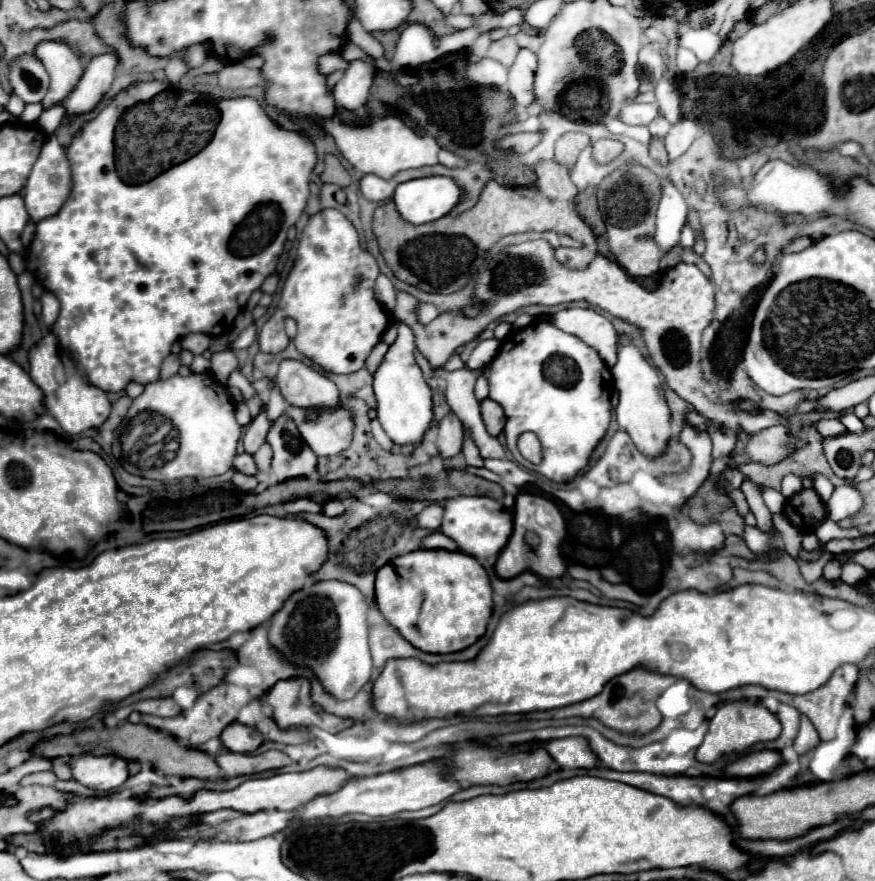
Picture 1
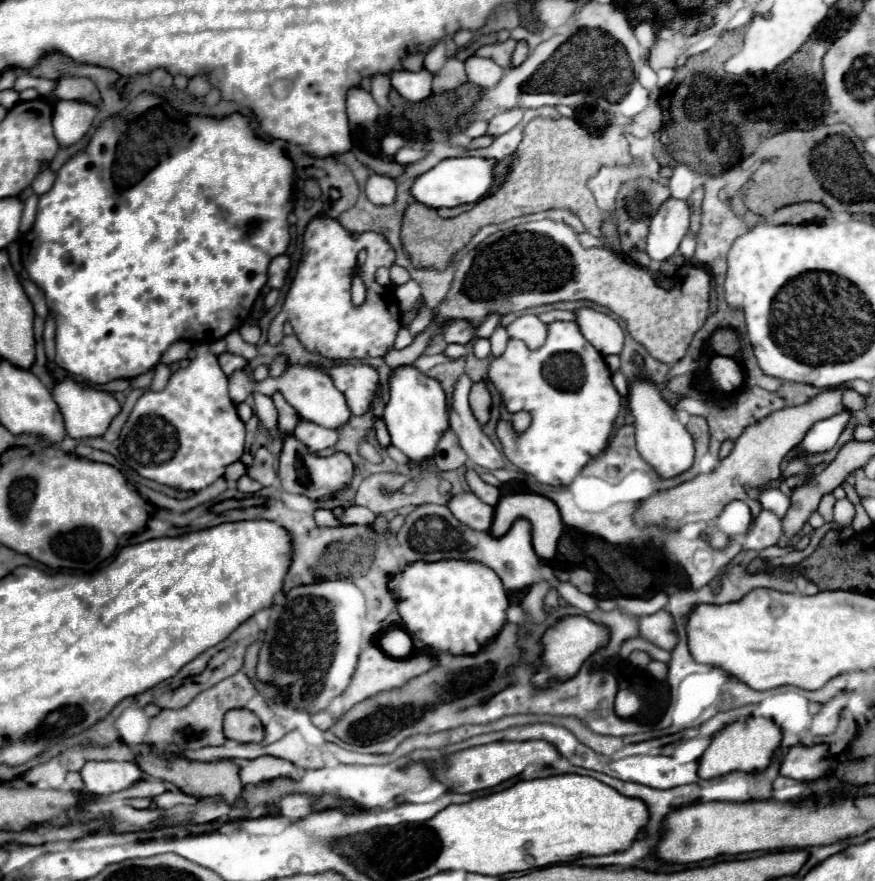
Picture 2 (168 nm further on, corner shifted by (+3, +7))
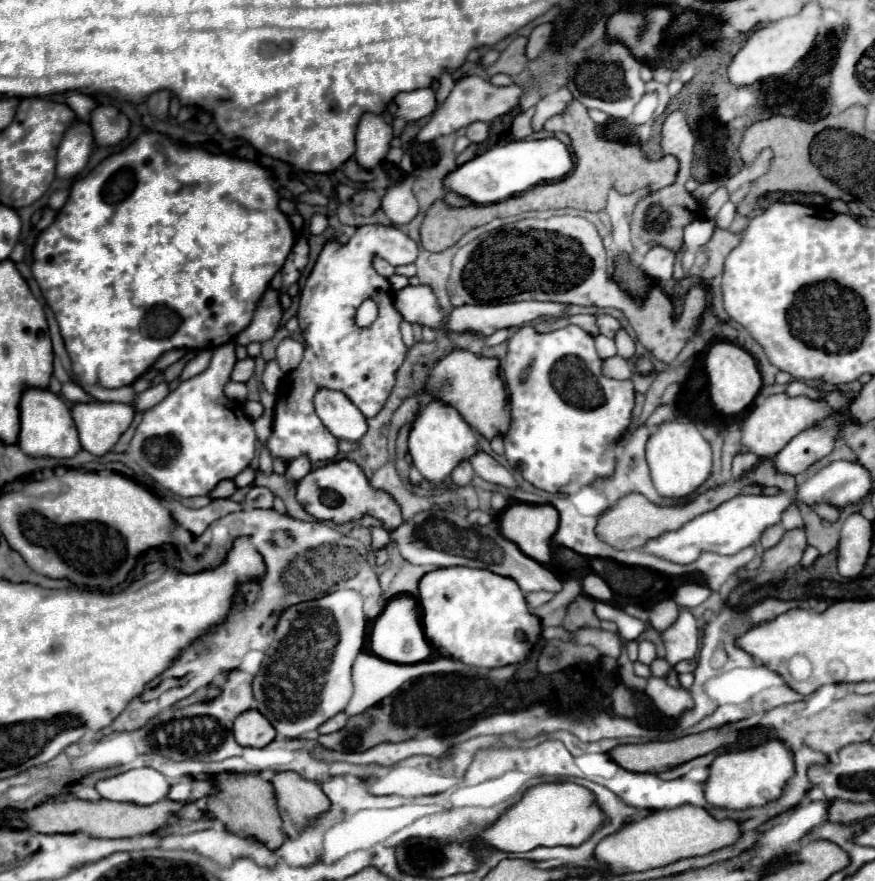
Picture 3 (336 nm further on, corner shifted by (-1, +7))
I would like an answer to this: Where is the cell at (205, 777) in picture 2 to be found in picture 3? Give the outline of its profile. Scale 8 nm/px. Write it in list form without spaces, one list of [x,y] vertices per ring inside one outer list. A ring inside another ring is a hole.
[[[242,773],[242,775],[218,775],[214,781],[214,789],[208,795],[208,811],[212,811],[212,815],[216,819],[220,819],[224,823],[226,829],[234,831],[234,833],[248,833],[254,835],[256,839],[260,839],[262,843],[266,843],[270,849],[280,847],[280,843],[284,841],[284,831],[280,827],[280,815],[276,809],[276,801],[274,801],[274,793],[272,793],[272,785],[270,781],[264,777],[264,773]]]

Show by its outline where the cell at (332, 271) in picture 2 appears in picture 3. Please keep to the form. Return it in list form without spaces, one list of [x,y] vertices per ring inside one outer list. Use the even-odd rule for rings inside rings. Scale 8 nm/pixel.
[[[364,225],[356,229],[348,243],[340,243],[338,239],[324,243],[300,293],[298,321],[308,345],[304,361],[300,361],[280,385],[274,427],[268,439],[272,457],[292,461],[298,455],[308,455],[312,463],[336,457],[336,437],[322,425],[318,415],[314,415],[312,397],[320,387],[342,391],[366,417],[374,417],[384,407],[396,381],[396,369],[406,357],[406,347],[400,337],[402,317],[392,305],[392,285],[374,271],[374,255],[392,265],[406,265],[416,261],[418,247],[394,225]],[[364,299],[378,303],[378,317],[370,327],[360,329],[354,323],[354,315]]]

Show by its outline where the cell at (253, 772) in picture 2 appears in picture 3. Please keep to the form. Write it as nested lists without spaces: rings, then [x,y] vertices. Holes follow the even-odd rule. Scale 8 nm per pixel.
[[[280,771],[270,779],[274,787],[276,805],[284,821],[286,833],[294,835],[298,829],[312,823],[312,819],[326,811],[330,801],[316,781],[308,781],[294,771]]]

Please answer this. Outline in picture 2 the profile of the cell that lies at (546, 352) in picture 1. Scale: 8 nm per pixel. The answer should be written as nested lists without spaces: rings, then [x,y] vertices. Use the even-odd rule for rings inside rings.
[[[556,321],[550,325],[546,345],[530,351],[524,341],[508,339],[508,347],[502,357],[494,359],[488,371],[488,379],[498,389],[500,397],[510,411],[528,411],[532,415],[532,423],[526,431],[518,433],[510,421],[498,421],[498,439],[502,443],[504,455],[512,465],[520,471],[532,475],[538,483],[544,485],[570,485],[574,477],[582,471],[582,467],[600,455],[614,429],[614,421],[622,407],[622,397],[618,395],[616,387],[612,385],[612,375],[608,371],[606,361],[602,355],[584,339],[580,327],[568,321]]]

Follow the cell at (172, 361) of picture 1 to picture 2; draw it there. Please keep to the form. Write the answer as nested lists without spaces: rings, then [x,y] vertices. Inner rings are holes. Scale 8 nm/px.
[[[156,365],[156,375],[154,375],[154,379],[152,379],[152,385],[150,385],[150,389],[152,391],[160,391],[160,389],[164,389],[164,385],[168,383],[168,379],[170,379],[170,367],[168,365]]]

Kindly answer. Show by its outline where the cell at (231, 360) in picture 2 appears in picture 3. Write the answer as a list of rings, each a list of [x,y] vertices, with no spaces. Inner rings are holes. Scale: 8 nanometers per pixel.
[[[246,357],[242,361],[236,361],[234,371],[232,371],[232,381],[246,383],[252,375],[254,375],[254,359],[252,357]]]

